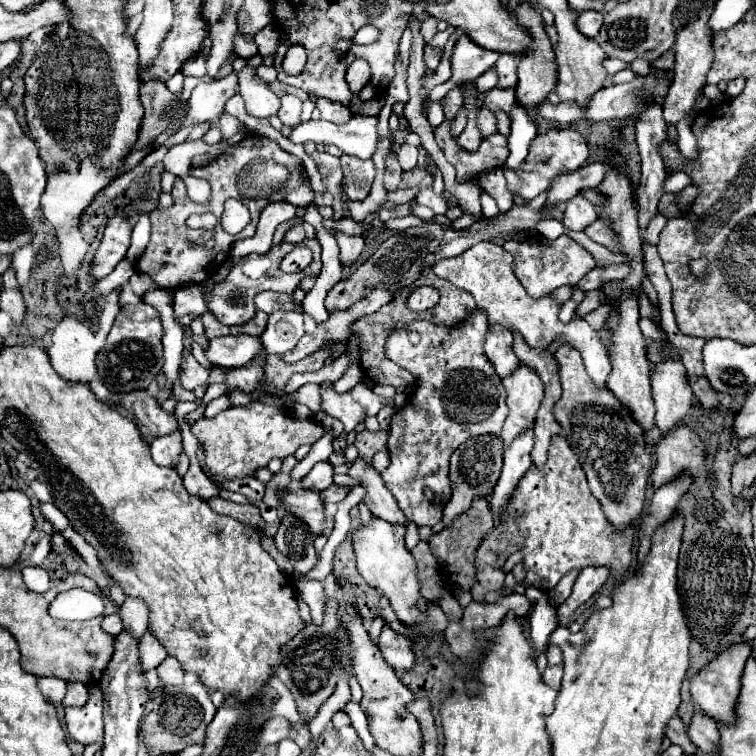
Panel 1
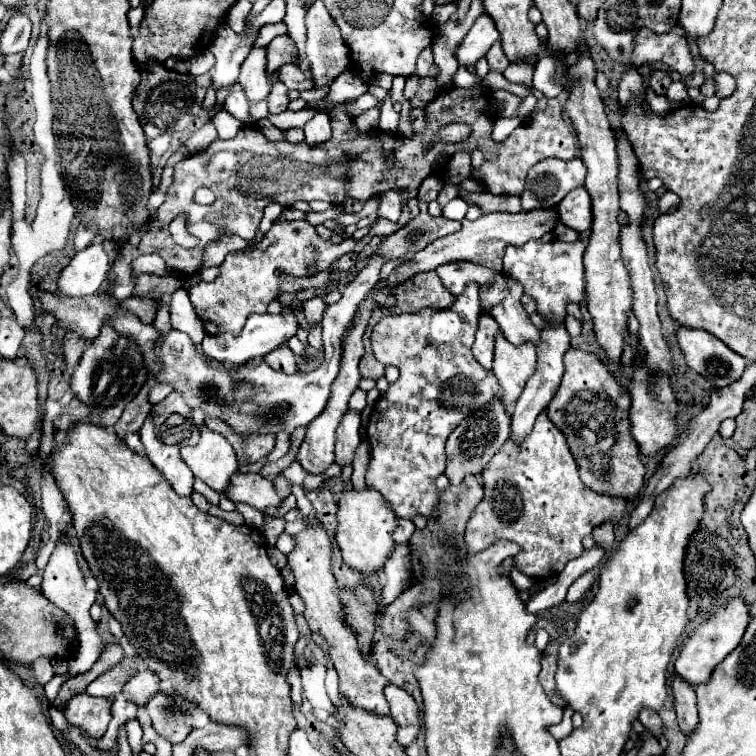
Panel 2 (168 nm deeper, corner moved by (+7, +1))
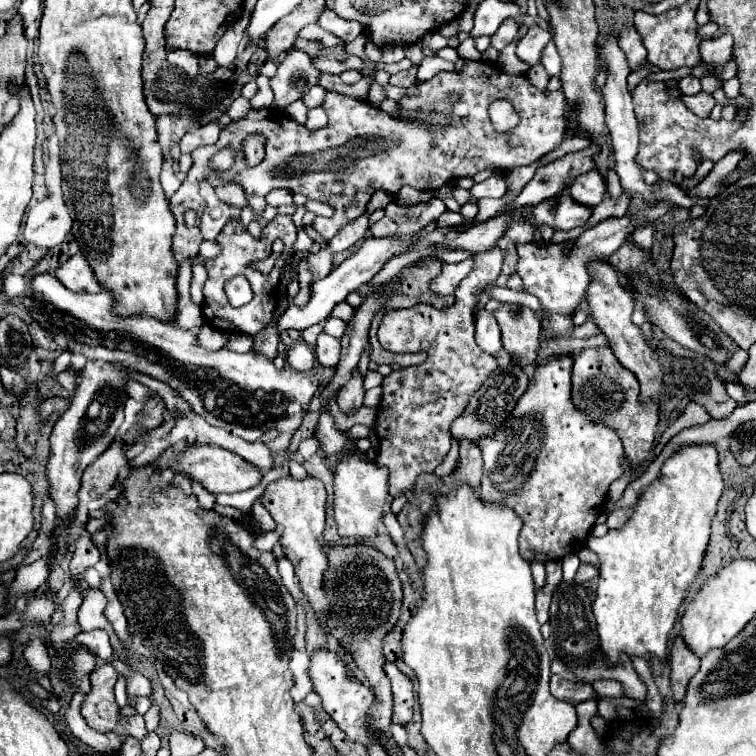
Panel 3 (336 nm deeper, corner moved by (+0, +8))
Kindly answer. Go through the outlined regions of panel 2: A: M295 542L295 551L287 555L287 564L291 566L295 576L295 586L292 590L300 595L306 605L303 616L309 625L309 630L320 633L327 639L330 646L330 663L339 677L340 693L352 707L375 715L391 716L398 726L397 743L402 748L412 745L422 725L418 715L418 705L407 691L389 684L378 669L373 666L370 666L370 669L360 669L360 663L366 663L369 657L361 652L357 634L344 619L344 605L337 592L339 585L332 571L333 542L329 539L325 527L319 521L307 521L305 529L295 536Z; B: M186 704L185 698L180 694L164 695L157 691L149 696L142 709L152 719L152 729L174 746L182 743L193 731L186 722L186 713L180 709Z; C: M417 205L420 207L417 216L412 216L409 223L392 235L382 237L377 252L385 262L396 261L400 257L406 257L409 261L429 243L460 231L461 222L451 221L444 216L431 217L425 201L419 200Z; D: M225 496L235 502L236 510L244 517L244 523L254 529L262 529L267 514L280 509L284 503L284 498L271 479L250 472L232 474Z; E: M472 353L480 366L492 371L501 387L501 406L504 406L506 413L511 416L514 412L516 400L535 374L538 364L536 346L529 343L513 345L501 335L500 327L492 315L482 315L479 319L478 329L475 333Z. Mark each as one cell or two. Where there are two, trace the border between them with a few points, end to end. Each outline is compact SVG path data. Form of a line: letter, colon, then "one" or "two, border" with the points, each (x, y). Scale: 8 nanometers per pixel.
A: two, border (388, 683), (384, 689), (384, 696), (388, 703), (390, 715)
B: one
C: one
D: two, border (235, 503), (244, 502), (266, 514)
E: two, border (499, 332), (495, 336), (491, 370)

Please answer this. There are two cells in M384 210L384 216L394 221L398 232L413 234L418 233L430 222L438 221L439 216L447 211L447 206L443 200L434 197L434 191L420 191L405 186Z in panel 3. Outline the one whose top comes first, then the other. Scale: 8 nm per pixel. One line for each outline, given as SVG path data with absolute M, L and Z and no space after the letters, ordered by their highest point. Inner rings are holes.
M405 186L394 196L394 201L400 205L412 205L428 202L432 197L434 197L434 191L420 191L411 186Z
M432 197L428 202L412 205L400 205L391 201L384 210L384 216L394 221L398 232L413 234L418 233L430 222L438 221L439 216L447 211L447 206L440 198Z

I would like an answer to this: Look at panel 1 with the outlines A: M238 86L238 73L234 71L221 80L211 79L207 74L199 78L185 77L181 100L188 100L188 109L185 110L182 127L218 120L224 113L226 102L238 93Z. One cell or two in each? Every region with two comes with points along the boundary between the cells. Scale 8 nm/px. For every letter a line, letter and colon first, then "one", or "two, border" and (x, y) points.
A: two, border (212, 81), (200, 82), (191, 91), (188, 100)

